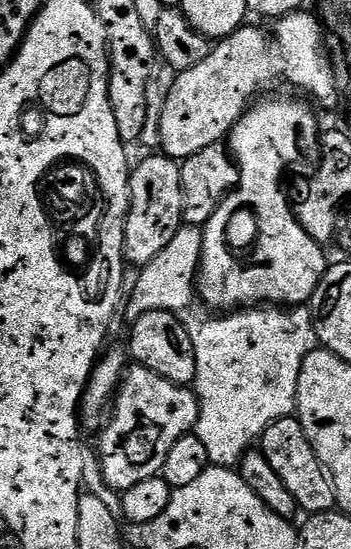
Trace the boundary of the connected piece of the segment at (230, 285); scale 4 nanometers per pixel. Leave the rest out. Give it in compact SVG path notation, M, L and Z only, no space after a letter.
M282 93L259 98L246 108L240 121L236 121L230 130L228 150L238 165L238 183L229 195L223 197L216 213L212 213L206 226L201 228L202 259L198 263L196 295L218 313L230 313L238 308L253 309L259 305L291 308L309 304L328 266L326 255L322 252L325 251L323 244L316 242L300 225L294 215L292 199L282 188L286 166L297 161L302 147L319 146L320 126L314 116L315 108L305 98L293 99L290 95L278 94Z

